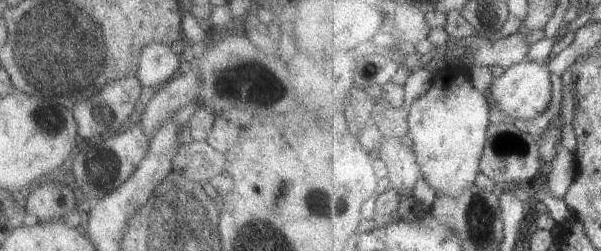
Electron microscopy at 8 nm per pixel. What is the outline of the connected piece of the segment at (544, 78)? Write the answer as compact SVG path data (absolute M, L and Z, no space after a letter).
M525 60L506 69L499 77L493 79L489 90L488 102L503 112L506 119L531 120L540 116L552 100L552 73L546 63Z

